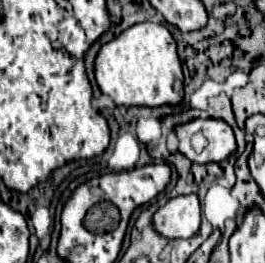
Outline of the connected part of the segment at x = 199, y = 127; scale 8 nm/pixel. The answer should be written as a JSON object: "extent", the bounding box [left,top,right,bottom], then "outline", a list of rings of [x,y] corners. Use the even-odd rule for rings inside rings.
{"extent":[175,119,235,163],"outline":[[[191,119],[175,127],[175,135],[179,137],[179,151],[191,159],[193,163],[209,163],[223,161],[235,151],[235,137],[231,127],[221,119]],[[193,135],[203,135],[207,145],[197,151],[193,147]]]}

